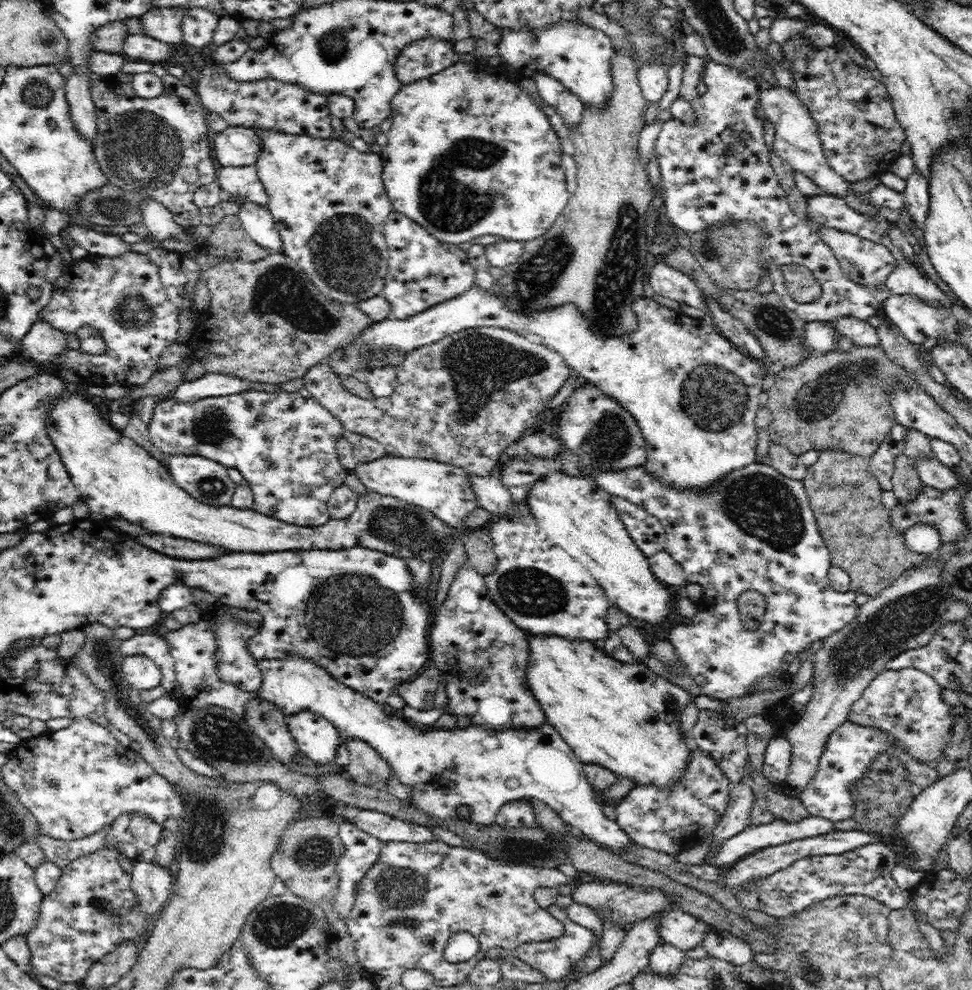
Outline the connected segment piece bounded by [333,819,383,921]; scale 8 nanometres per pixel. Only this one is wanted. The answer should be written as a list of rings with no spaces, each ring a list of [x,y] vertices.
[[[348,819],[340,824],[339,837],[345,850],[337,861],[340,883],[333,910],[341,921],[345,921],[352,912],[356,886],[380,858],[383,843]]]

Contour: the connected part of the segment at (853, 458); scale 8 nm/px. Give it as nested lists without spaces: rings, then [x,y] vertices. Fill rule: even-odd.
[[[824,450],[817,462],[806,468],[802,481],[810,507],[816,517],[818,530],[824,539],[825,546],[828,547],[831,564],[842,567],[849,574],[851,590],[855,593],[877,597],[905,570],[929,560],[930,555],[908,549],[908,545],[904,542],[904,535],[892,529],[891,514],[882,504],[883,490],[869,467],[869,459],[843,450]]]

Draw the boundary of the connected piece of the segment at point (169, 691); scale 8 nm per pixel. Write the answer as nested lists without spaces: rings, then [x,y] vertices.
[[[160,629],[154,633],[139,634],[133,638],[120,641],[118,652],[122,656],[146,655],[160,668],[161,687],[170,698],[178,698],[178,681],[176,681],[174,661],[169,645]]]

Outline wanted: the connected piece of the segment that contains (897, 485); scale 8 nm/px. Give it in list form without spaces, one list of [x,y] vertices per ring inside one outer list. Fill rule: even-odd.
[[[904,453],[896,456],[892,484],[894,495],[902,505],[915,500],[919,496],[918,490],[923,486],[914,464]]]

